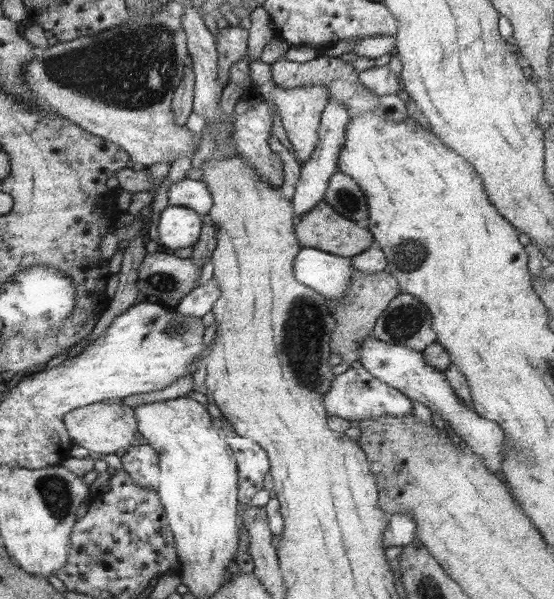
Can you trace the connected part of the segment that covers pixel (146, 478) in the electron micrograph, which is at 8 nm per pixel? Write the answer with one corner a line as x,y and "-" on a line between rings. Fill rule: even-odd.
151,445
130,446
123,455
123,469
131,475
131,479
145,489
156,490
159,487
159,459

